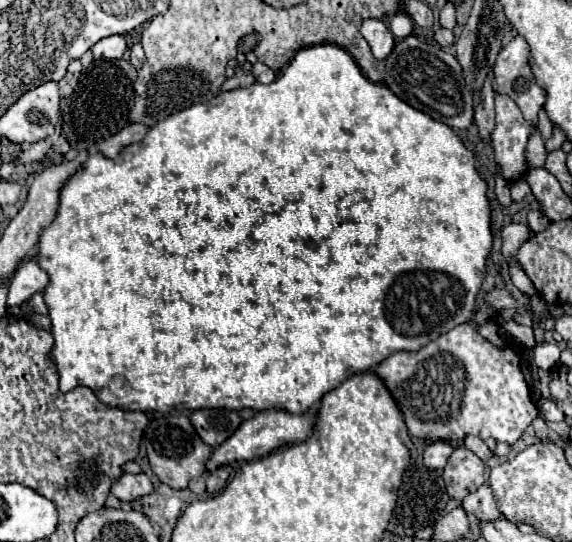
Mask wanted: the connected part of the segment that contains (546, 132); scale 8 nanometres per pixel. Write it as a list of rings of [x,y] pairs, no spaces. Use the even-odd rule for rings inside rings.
[[[544,109],[538,113],[538,129],[540,129],[540,133],[542,133],[544,139],[548,139],[552,135],[552,121],[548,119],[548,115],[546,115]]]

